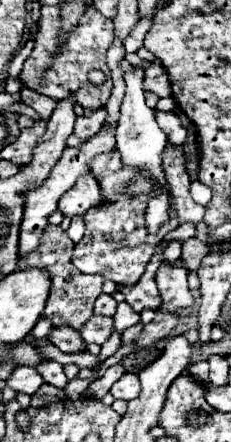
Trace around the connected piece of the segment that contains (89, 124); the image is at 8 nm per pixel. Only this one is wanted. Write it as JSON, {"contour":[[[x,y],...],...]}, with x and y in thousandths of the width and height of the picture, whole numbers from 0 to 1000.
{"contour":[[[455,244],[403,253],[394,262],[351,262],[351,267],[333,267],[325,308],[333,308],[333,312],[385,312],[385,308],[403,308],[403,303],[446,285],[455,267],[463,267],[463,249],[455,249]]]}

